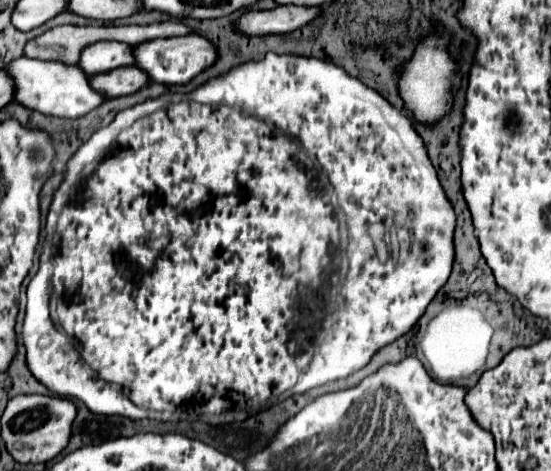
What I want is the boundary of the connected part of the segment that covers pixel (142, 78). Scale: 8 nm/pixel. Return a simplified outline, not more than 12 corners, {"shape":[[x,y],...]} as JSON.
{"shape":[[130,65],[92,75],[94,91],[106,97],[136,93],[148,83]]}

